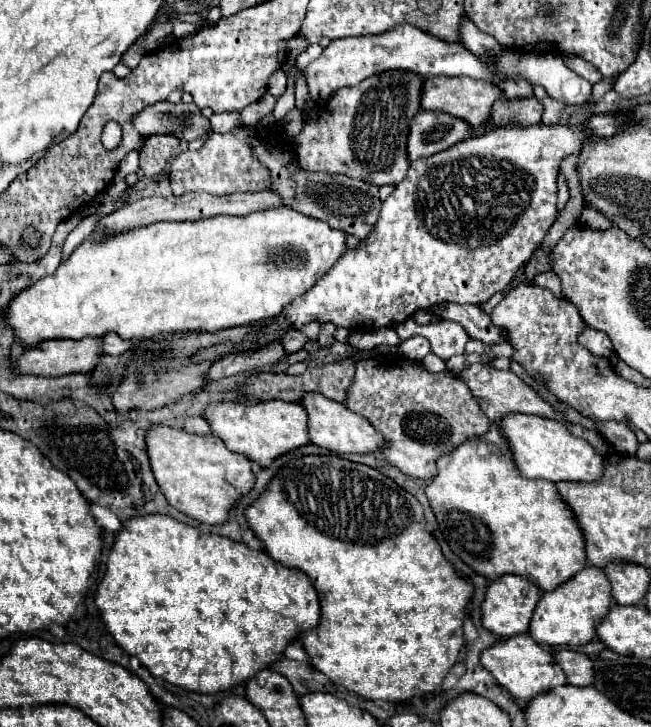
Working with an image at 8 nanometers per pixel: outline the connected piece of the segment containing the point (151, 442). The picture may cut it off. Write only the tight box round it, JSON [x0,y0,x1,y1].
[146,424,254,524]

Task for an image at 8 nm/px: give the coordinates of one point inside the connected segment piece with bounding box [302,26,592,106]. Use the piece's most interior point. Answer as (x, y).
(346, 62)

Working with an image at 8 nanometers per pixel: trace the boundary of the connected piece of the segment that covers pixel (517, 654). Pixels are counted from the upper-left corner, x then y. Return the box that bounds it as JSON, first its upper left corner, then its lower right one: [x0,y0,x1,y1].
[480,632,566,700]

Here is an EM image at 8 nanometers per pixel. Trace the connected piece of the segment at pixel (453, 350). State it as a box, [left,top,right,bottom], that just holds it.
[420,320,470,360]

